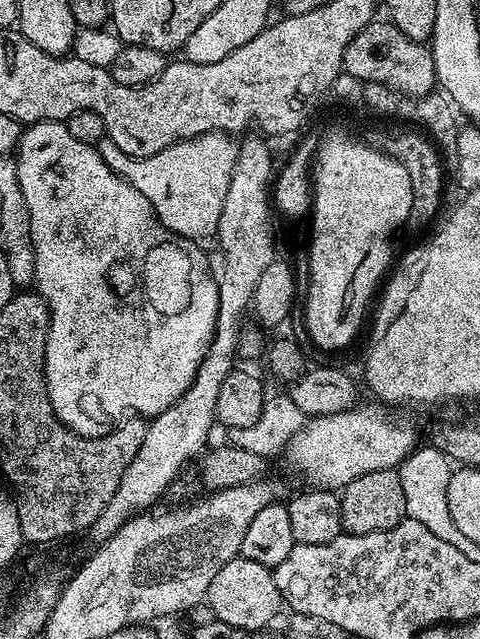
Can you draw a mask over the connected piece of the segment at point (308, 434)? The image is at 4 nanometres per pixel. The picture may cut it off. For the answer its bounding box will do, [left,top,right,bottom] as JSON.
[287,406,416,490]

